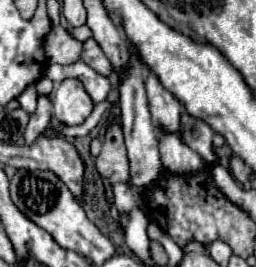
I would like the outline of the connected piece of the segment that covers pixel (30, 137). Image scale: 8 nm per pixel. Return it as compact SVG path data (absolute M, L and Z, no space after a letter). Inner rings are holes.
M39 96L37 110L35 110L35 114L31 114L27 130L23 134L25 144L33 144L45 132L45 128L49 126L49 118L51 118L51 100L49 100L49 96Z

